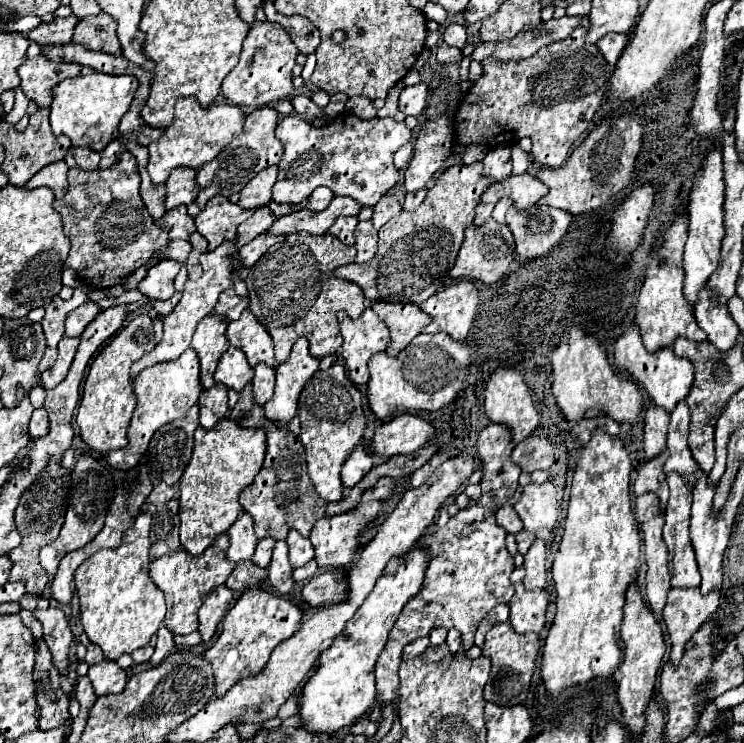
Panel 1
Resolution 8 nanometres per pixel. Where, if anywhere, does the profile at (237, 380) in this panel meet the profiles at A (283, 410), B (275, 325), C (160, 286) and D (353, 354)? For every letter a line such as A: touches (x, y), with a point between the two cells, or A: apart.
A: apart
B: apart
C: apart
D: apart

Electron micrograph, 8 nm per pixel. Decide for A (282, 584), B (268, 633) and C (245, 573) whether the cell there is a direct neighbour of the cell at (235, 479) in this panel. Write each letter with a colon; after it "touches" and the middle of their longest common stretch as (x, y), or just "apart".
A: apart
B: apart
C: apart

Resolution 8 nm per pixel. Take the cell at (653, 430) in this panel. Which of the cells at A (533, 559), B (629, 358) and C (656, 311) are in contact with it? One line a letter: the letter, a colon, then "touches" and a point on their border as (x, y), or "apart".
A: apart
B: touches (661, 406)
C: apart

